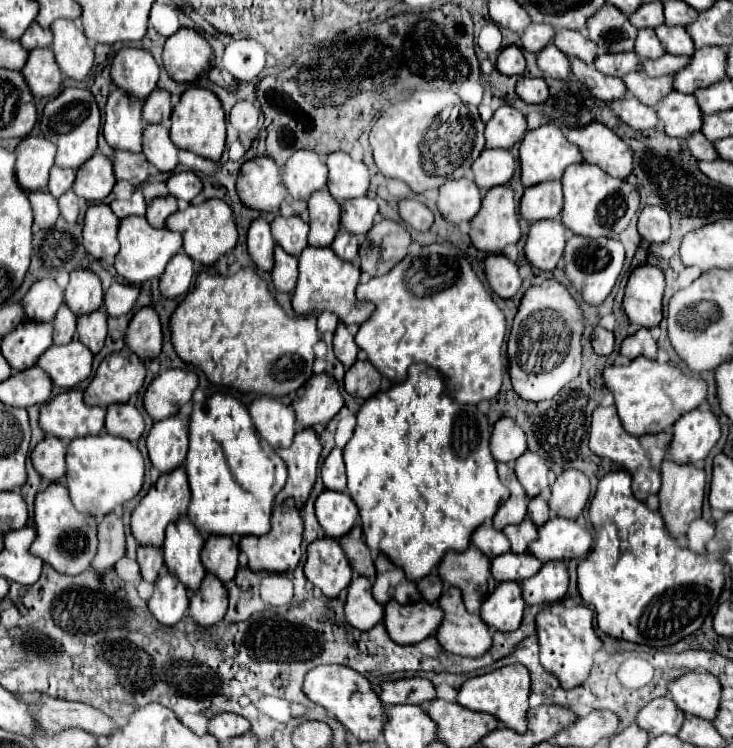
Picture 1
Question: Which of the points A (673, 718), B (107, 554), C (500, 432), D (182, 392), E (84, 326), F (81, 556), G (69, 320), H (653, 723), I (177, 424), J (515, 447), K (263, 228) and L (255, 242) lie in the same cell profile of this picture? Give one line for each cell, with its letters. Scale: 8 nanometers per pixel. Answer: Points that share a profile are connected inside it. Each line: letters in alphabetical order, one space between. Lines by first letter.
A H
B
C J
D
E
F
G
I
K L

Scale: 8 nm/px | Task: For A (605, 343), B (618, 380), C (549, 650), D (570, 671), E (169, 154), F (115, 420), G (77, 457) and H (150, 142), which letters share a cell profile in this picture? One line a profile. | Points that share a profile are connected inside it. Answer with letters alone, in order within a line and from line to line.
A
B
C D
E H
F
G

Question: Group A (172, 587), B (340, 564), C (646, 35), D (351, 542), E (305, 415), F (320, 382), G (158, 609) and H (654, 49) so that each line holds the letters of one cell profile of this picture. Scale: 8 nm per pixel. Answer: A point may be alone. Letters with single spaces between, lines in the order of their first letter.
A G
B
C H
D
E F

